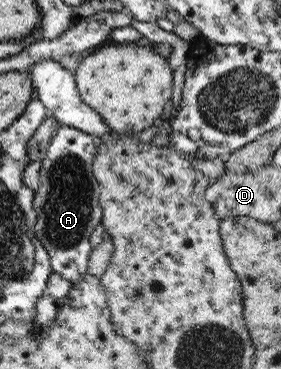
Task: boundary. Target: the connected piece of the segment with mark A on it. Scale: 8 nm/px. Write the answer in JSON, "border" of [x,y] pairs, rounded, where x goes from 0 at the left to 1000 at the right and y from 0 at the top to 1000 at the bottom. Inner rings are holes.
{"border":[[[206,336],[135,461],[142,499],[114,542],[114,566],[128,577],[121,642],[174,691],[181,732],[249,759],[249,767],[278,764],[310,734],[313,691],[327,672],[313,642],[359,599],[359,561],[345,542],[352,501],[324,458],[349,390],[352,371],[310,363],[285,347]]]}

